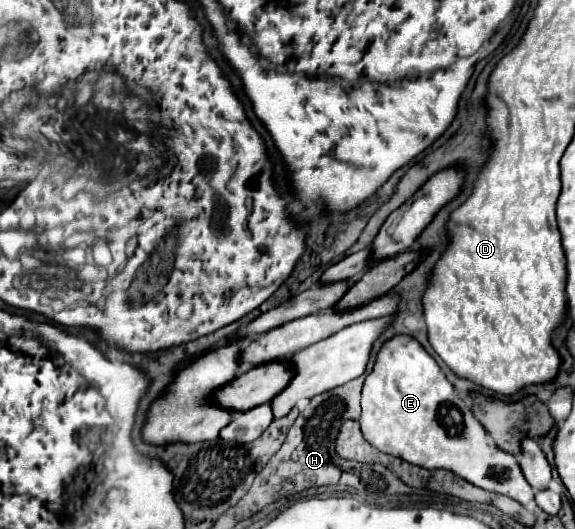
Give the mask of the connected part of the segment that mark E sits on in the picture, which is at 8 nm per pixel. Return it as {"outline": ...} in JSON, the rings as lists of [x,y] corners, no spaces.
{"outline":[[[396,334],[394,338],[386,340],[382,344],[382,348],[376,356],[374,370],[366,376],[366,382],[362,388],[360,428],[362,428],[364,438],[380,452],[398,456],[410,464],[416,464],[416,466],[422,466],[428,470],[448,468],[454,474],[462,476],[464,480],[472,482],[474,486],[480,486],[484,490],[490,490],[496,494],[504,494],[524,506],[534,500],[534,488],[530,488],[530,484],[522,476],[518,460],[512,454],[508,454],[488,442],[486,430],[472,416],[472,410],[464,404],[464,400],[460,400],[454,394],[454,386],[448,382],[442,368],[424,350],[424,346],[408,334]]]}

